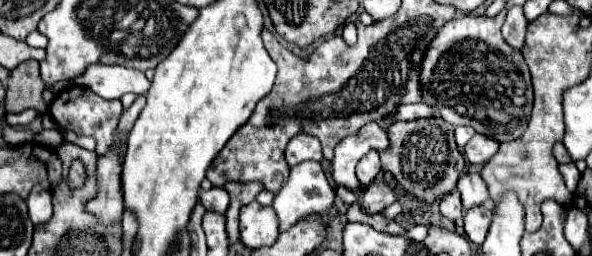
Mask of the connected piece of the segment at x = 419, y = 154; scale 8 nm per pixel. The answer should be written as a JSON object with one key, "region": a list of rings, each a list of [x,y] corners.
{"region":[[[439,117],[401,121],[389,125],[387,133],[391,145],[389,151],[381,153],[383,171],[393,173],[401,187],[405,187],[409,193],[413,193],[425,203],[433,203],[435,199],[441,199],[443,195],[455,189],[459,175],[463,173],[465,159],[453,139],[451,123],[445,123]]]}

